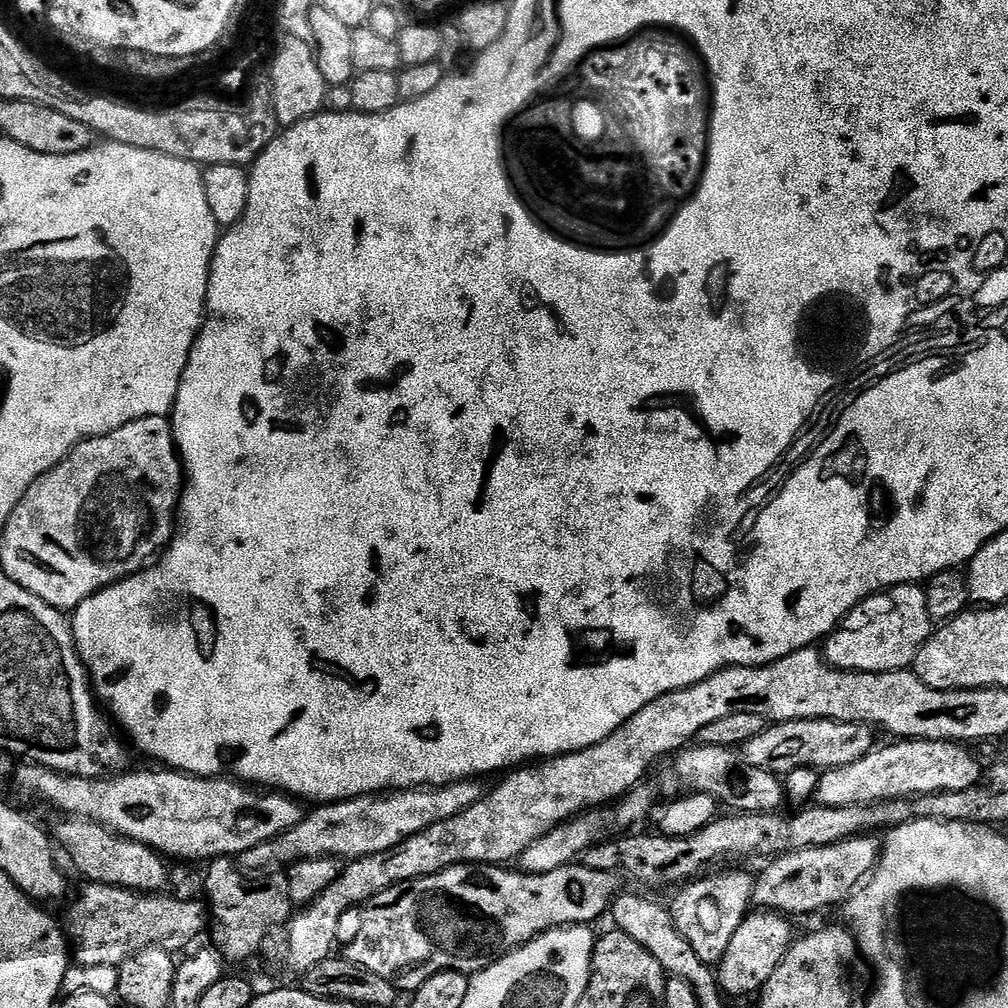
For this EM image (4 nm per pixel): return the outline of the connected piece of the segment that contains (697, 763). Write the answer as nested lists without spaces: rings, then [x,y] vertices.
[[[697,743],[695,746],[685,747],[675,753],[672,762],[672,772],[684,790],[710,794],[723,807],[724,804],[728,807],[725,809],[733,813],[779,813],[783,809],[780,807],[783,806],[784,800],[786,801],[785,781],[775,772],[762,770],[758,766],[750,766],[750,762],[746,762],[739,751]]]

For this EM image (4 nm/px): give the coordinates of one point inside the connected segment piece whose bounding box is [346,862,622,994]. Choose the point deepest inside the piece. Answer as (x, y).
(465, 918)

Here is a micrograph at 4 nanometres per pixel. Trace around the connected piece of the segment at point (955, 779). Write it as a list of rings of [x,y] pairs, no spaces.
[[[897,739],[883,746],[872,749],[866,758],[858,758],[858,762],[850,762],[850,766],[829,768],[821,775],[815,803],[825,804],[831,808],[838,806],[854,806],[855,804],[876,804],[880,800],[906,800],[913,796],[929,796],[939,792],[953,792],[975,788],[981,783],[980,764],[967,752],[963,743],[955,740],[906,740]]]

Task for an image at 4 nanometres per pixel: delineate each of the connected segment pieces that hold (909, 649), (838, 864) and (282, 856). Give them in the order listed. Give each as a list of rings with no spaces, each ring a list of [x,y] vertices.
[[[899,584],[854,606],[854,610],[848,612],[836,631],[827,637],[822,655],[833,668],[840,668],[843,672],[902,672],[915,665],[916,656],[933,631],[934,622],[926,610],[924,588],[920,584]]]
[[[875,835],[856,836],[846,842],[838,842],[834,846],[818,846],[817,848],[799,848],[796,852],[785,852],[777,856],[764,868],[764,873],[755,879],[752,889],[752,902],[757,909],[779,912],[789,918],[808,916],[811,912],[820,912],[823,908],[843,905],[876,871],[880,863],[882,844]]]
[[[473,778],[427,788],[397,788],[378,792],[375,796],[359,796],[353,800],[340,800],[336,804],[321,804],[313,807],[313,812],[309,811],[304,820],[298,826],[294,826],[294,830],[286,830],[286,834],[270,842],[262,842],[262,846],[254,846],[254,850],[246,850],[238,860],[249,873],[260,874],[265,870],[283,869],[306,858],[334,856],[337,860],[351,862],[358,858],[366,858],[370,854],[382,854],[386,850],[394,850],[394,846],[406,842],[406,838],[422,834],[422,830],[427,830],[429,826],[434,826],[437,822],[446,822],[446,818],[454,818],[454,814],[462,814],[462,810],[470,810],[470,806],[474,806],[486,795],[486,788],[480,784],[483,783]]]

